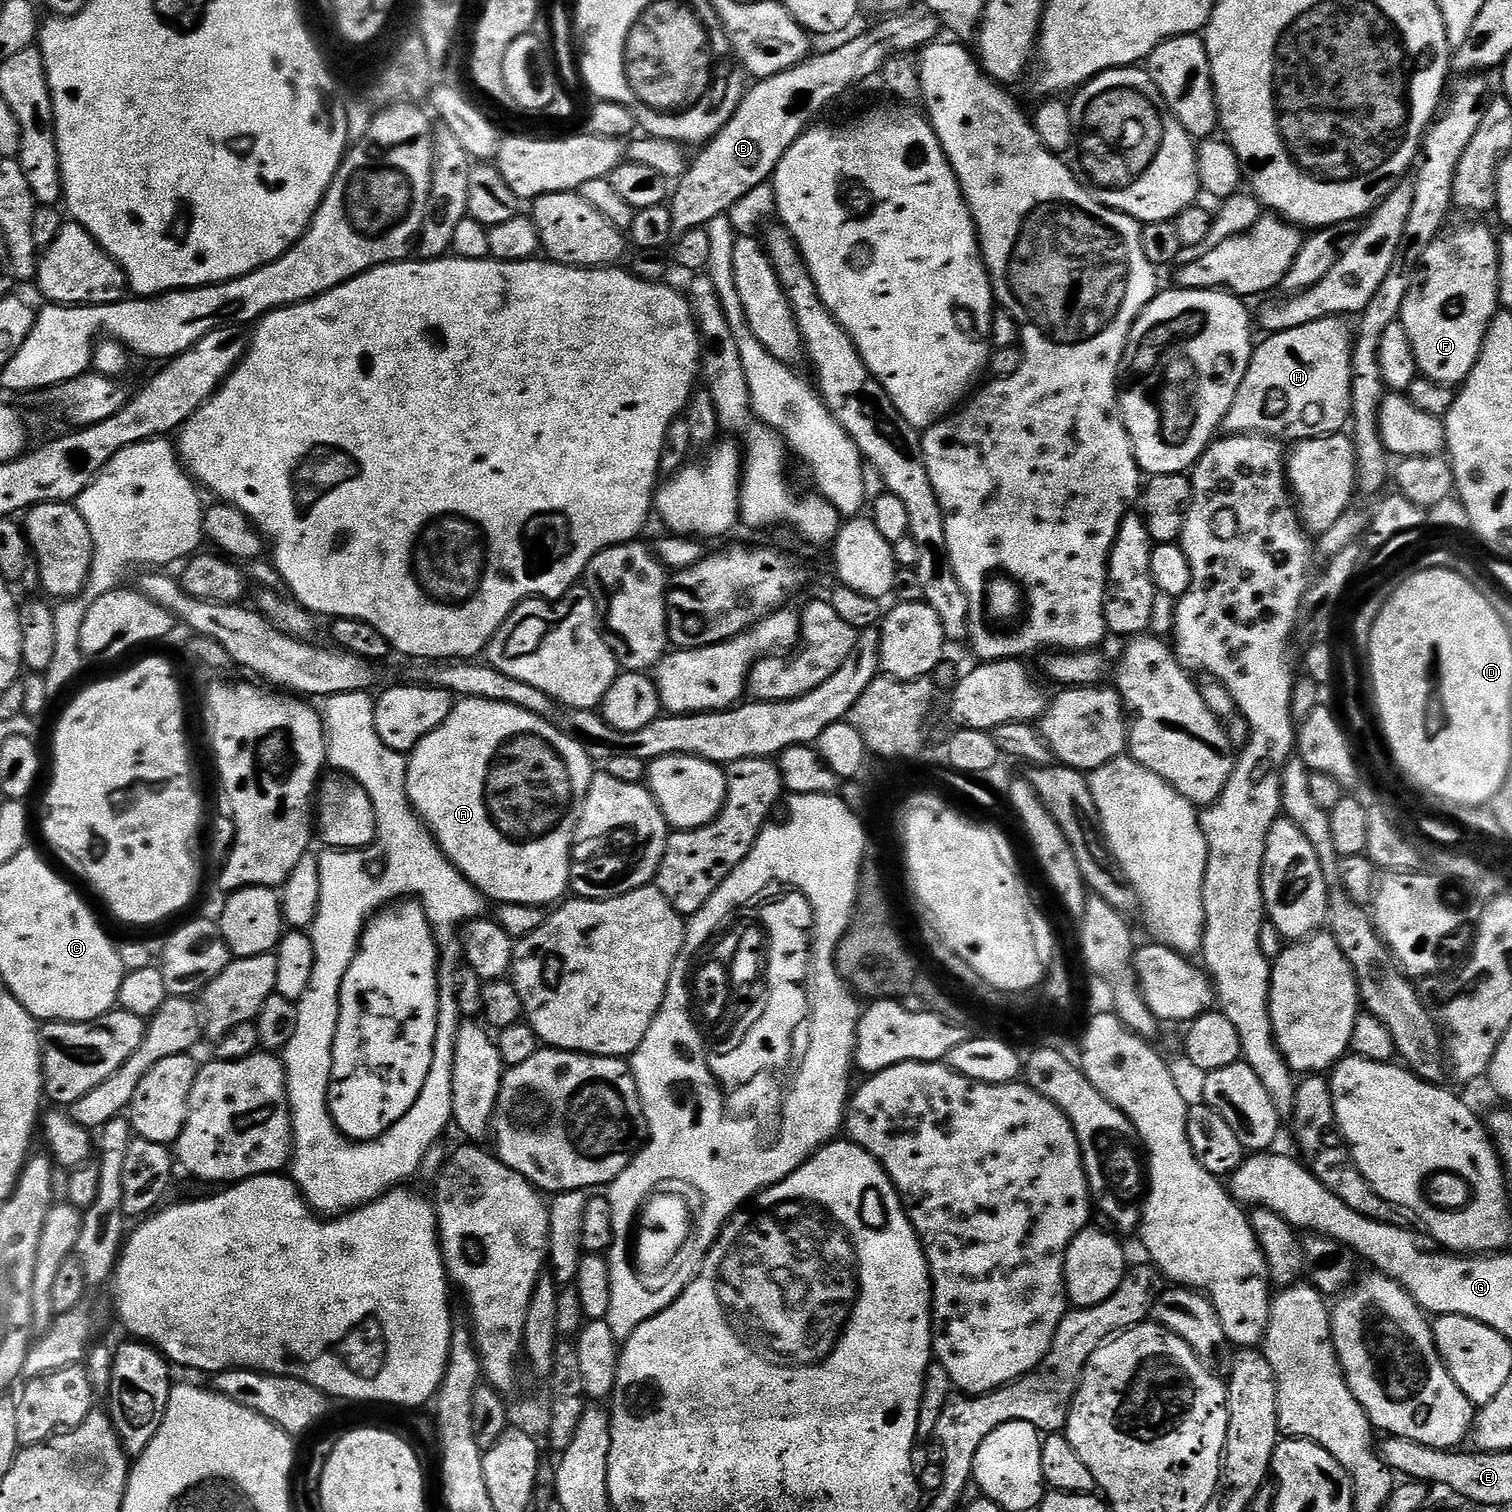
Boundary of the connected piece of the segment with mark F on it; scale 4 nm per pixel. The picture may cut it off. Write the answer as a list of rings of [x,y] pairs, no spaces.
[[[1464,224],[1453,232],[1448,230],[1437,236],[1424,252],[1424,259],[1412,277],[1410,294],[1406,294],[1406,302],[1400,311],[1399,323],[1404,324],[1406,334],[1410,334],[1410,346],[1414,350],[1419,375],[1428,380],[1449,386],[1463,385],[1478,362],[1488,323],[1496,315],[1500,302],[1496,241],[1497,237],[1494,232],[1492,236],[1490,229],[1480,224]]]

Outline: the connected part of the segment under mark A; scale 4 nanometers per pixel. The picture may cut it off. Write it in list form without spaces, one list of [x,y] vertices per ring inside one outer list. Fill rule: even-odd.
[[[457,699],[452,705],[452,712],[407,757],[408,777],[406,790],[408,801],[417,816],[428,826],[429,832],[444,852],[444,856],[463,874],[472,885],[479,890],[489,901],[496,900],[502,904],[534,904],[537,906],[555,905],[565,899],[570,888],[570,866],[572,865],[572,839],[580,821],[580,811],[584,808],[584,800],[590,790],[590,782],[594,775],[594,762],[578,746],[578,742],[566,738],[555,723],[549,722],[534,713],[519,709],[518,706],[504,704],[502,701],[465,700]]]

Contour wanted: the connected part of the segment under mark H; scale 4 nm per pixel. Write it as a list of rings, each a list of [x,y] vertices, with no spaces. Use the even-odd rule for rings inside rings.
[[[1327,316],[1318,322],[1306,322],[1306,326],[1294,326],[1294,330],[1282,330],[1273,332],[1267,338],[1255,345],[1252,361],[1248,364],[1246,374],[1242,378],[1242,386],[1238,386],[1238,394],[1234,394],[1234,402],[1226,414],[1222,428],[1229,436],[1239,436],[1241,434],[1259,434],[1271,436],[1274,440],[1281,442],[1299,442],[1302,440],[1313,440],[1319,436],[1334,436],[1345,431],[1352,415],[1352,346],[1354,343],[1353,329],[1348,329],[1349,321],[1344,318]]]

